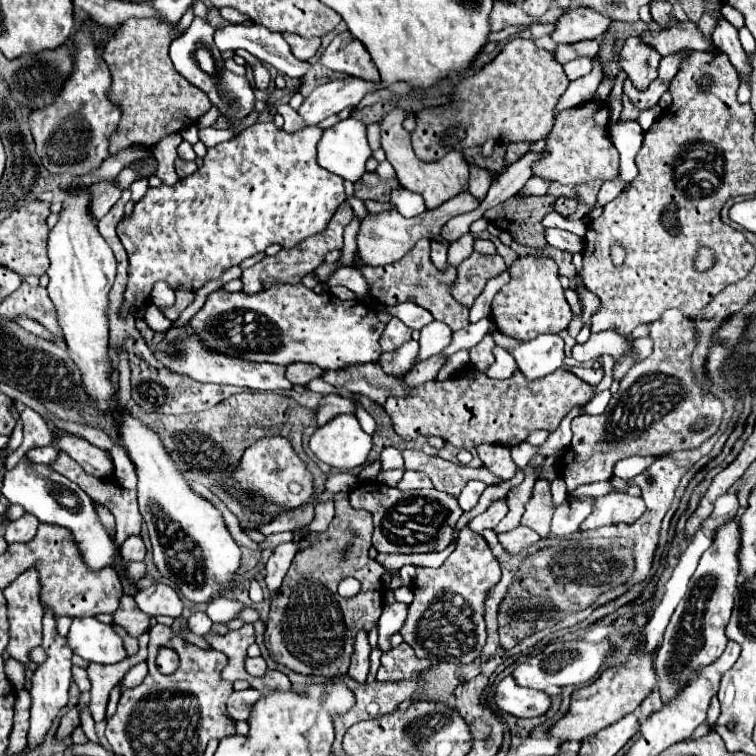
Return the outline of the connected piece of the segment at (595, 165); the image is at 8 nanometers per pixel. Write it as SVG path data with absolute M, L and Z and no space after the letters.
M591 101L579 107L563 111L547 139L549 155L535 165L535 175L551 179L555 183L585 185L589 181L613 181L619 173L619 153L609 139L609 109L601 101Z

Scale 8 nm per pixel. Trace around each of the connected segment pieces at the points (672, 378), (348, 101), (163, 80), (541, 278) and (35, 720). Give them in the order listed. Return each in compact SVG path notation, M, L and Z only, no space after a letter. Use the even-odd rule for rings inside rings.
M669 309L663 313L661 319L651 323L651 337L655 343L653 353L635 363L625 377L621 379L619 391L611 397L605 413L601 415L581 415L573 419L573 441L569 449L559 457L559 477L567 483L567 491L577 489L583 483L595 483L595 481L609 481L613 477L613 465L619 459L631 457L631 455L665 455L673 451L683 449L697 449L701 443L705 443L711 435L717 433L725 405L719 397L715 397L709 389L701 389L701 385L695 379L695 373L691 369L691 353L697 345L697 327L693 317L683 315L677 309ZM699 417L709 417L711 423L701 433L691 433L691 423Z
M345 77L335 79L325 85L319 85L311 95L305 97L303 105L297 109L297 113L305 119L305 125L319 125L329 115L341 113L347 107L359 105L359 101L379 89L381 83L369 83L357 77Z
M127 19L117 31L115 35L111 35L105 51L103 51L103 59L109 65L111 71L111 87L109 87L109 99L113 103L117 103L117 107L121 109L121 121L119 127L115 129L113 137L109 139L109 153L117 155L123 149L129 149L133 145L151 149L155 147L163 137L171 135L171 133L179 133L181 129L197 123L209 109L211 109L211 101L207 99L205 93L201 93L199 89L191 87L175 69L169 57L169 45L175 37L179 37L183 31L177 29L177 23L173 25L165 25L165 21L157 21L157 19Z
M519 257L511 267L511 281L501 287L493 299L491 315L499 331L517 341L531 341L543 333L559 333L567 329L573 313L565 301L557 265L549 257Z
M51 611L45 613L43 619L43 643L41 647L47 651L47 661L39 665L39 669L33 673L33 687L31 687L31 727L27 733L29 749L37 749L45 733L49 731L53 719L59 715L59 711L69 703L69 685L71 685L71 657L73 651L69 649L66 638L59 637L55 631L55 617Z

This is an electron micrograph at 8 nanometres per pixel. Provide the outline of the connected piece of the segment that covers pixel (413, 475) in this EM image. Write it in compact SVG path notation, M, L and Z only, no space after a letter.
M405 471L401 483L397 485L397 489L423 489L423 487L433 487L433 483L429 481L429 477L425 473L419 473L419 471Z

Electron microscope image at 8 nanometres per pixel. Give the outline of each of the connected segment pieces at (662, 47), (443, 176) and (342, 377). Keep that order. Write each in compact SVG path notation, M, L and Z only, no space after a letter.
M691 21L677 23L659 33L647 31L645 35L641 35L641 39L647 45L653 45L663 57L669 53L679 53L679 51L713 51L715 49L713 41L705 39L699 27Z
M395 107L381 121L381 147L385 149L387 161L393 165L399 183L409 191L423 195L427 209L437 209L445 201L449 201L449 199L461 195L463 191L467 191L469 165L465 165L465 159L461 157L461 153L447 153L443 159L439 159L435 163L425 163L425 161L417 159L417 155L413 153L411 141L409 141L409 131L401 125L403 117L405 117L405 109Z
M493 325L479 345L471 349L469 369L461 373L461 377L449 377L443 383L429 381L417 389L405 389L403 379L387 375L377 363L325 371L323 381L343 393L363 393L381 403L395 423L395 433L405 441L417 439L419 435L435 435L461 449L473 449L481 443L511 447L523 443L535 429L555 431L575 405L587 403L593 397L595 387L565 369L557 369L549 377L537 381L527 381L521 371L505 381L485 377L483 371L495 362L493 348L496 344L491 336L495 331L497 327Z

